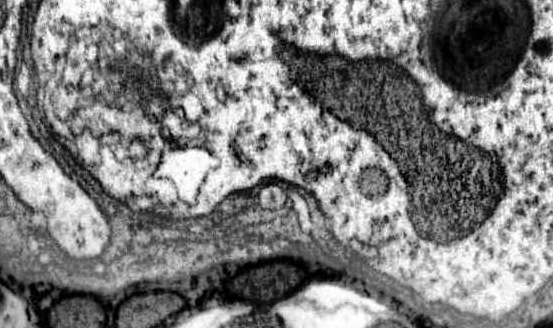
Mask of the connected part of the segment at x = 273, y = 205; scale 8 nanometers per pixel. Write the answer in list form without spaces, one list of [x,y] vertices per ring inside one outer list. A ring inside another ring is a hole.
[[[268,183],[260,189],[258,203],[262,209],[280,209],[286,203],[286,189],[278,183]]]

